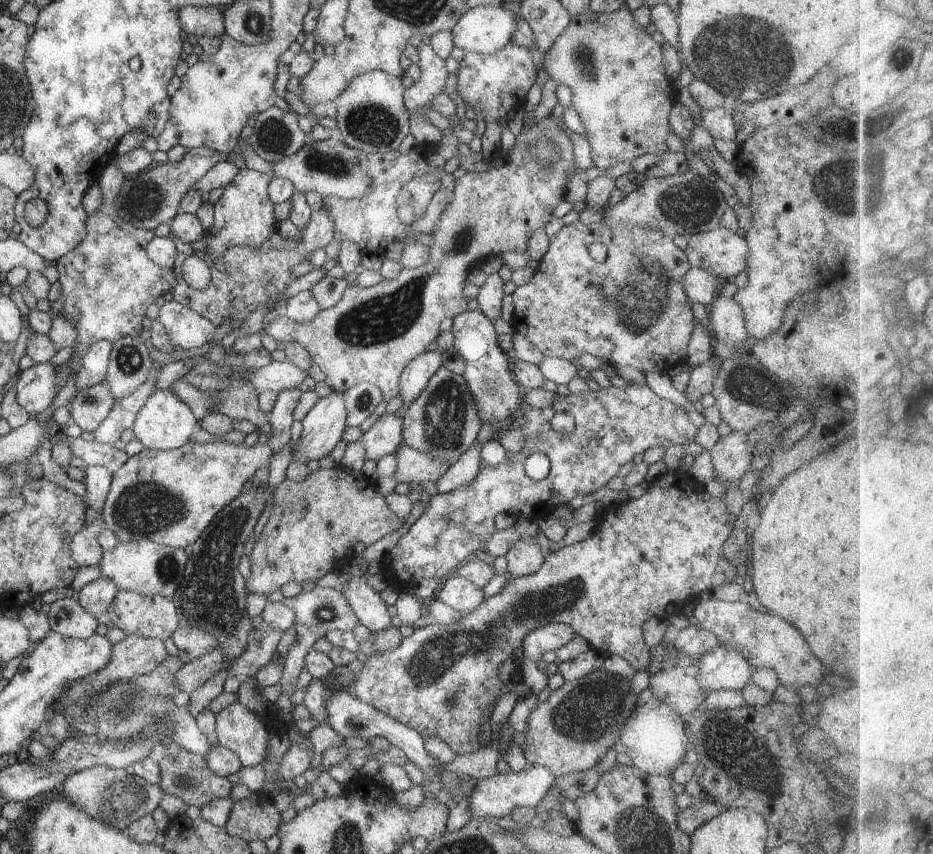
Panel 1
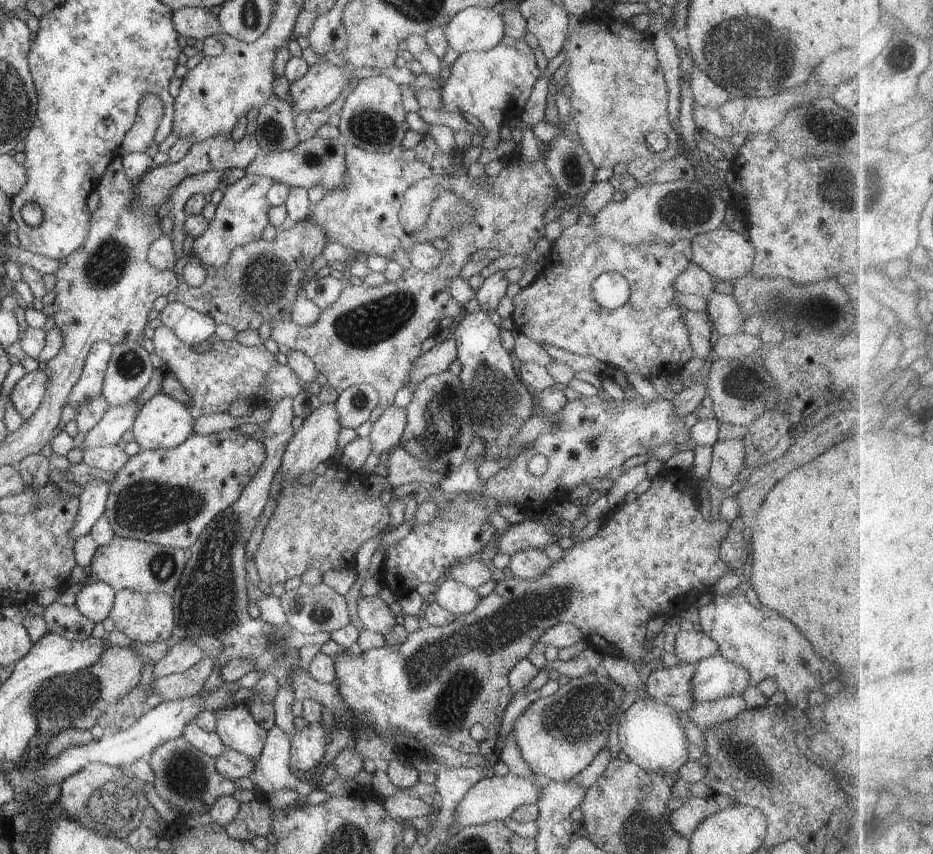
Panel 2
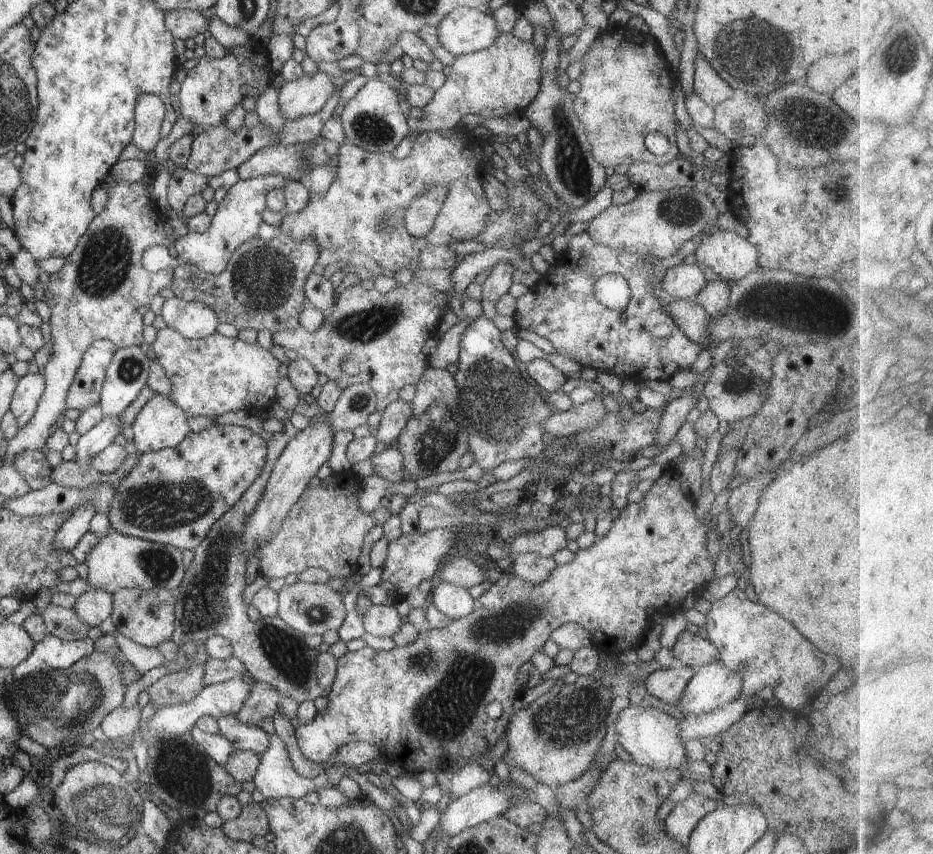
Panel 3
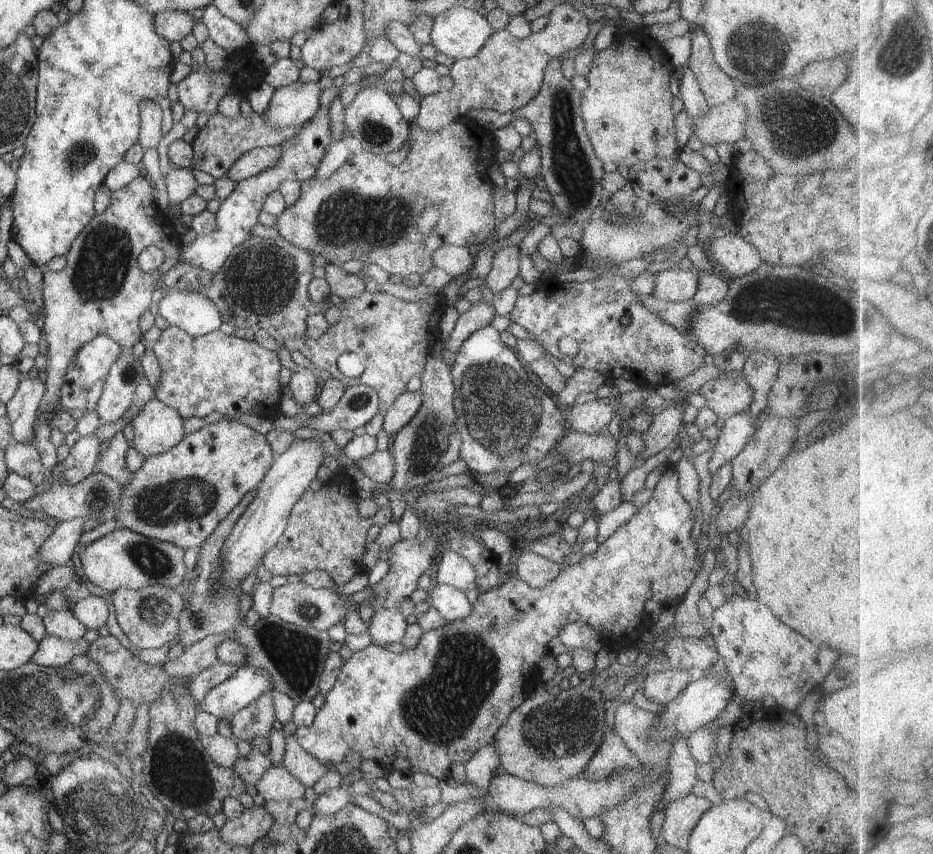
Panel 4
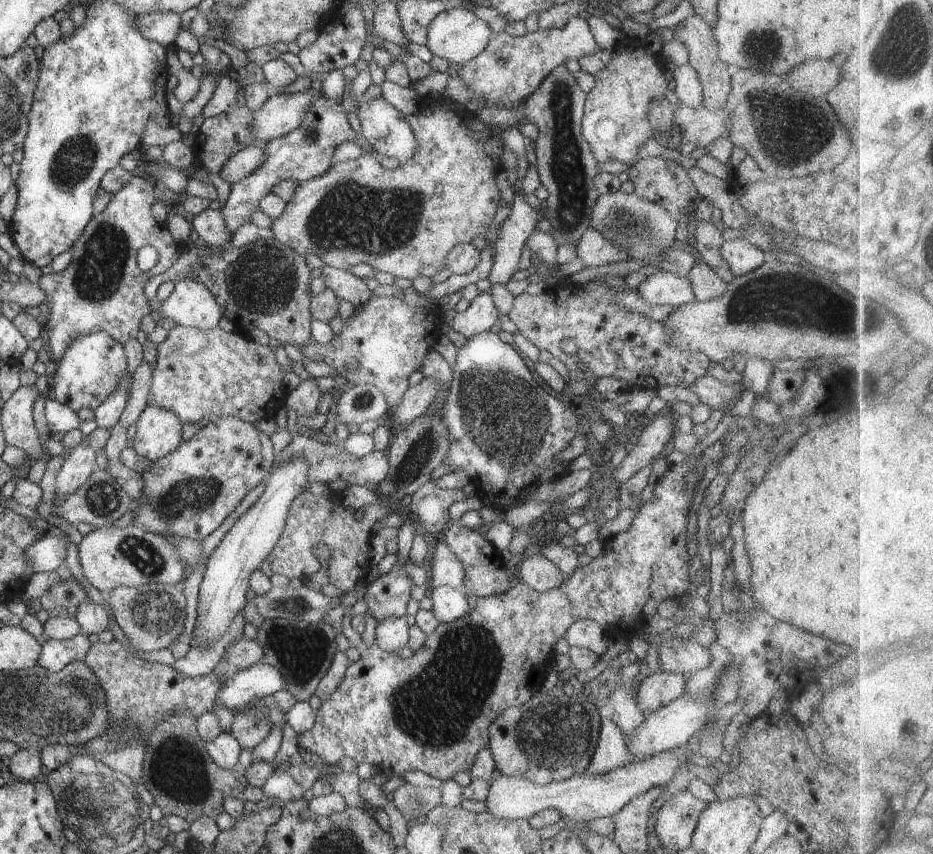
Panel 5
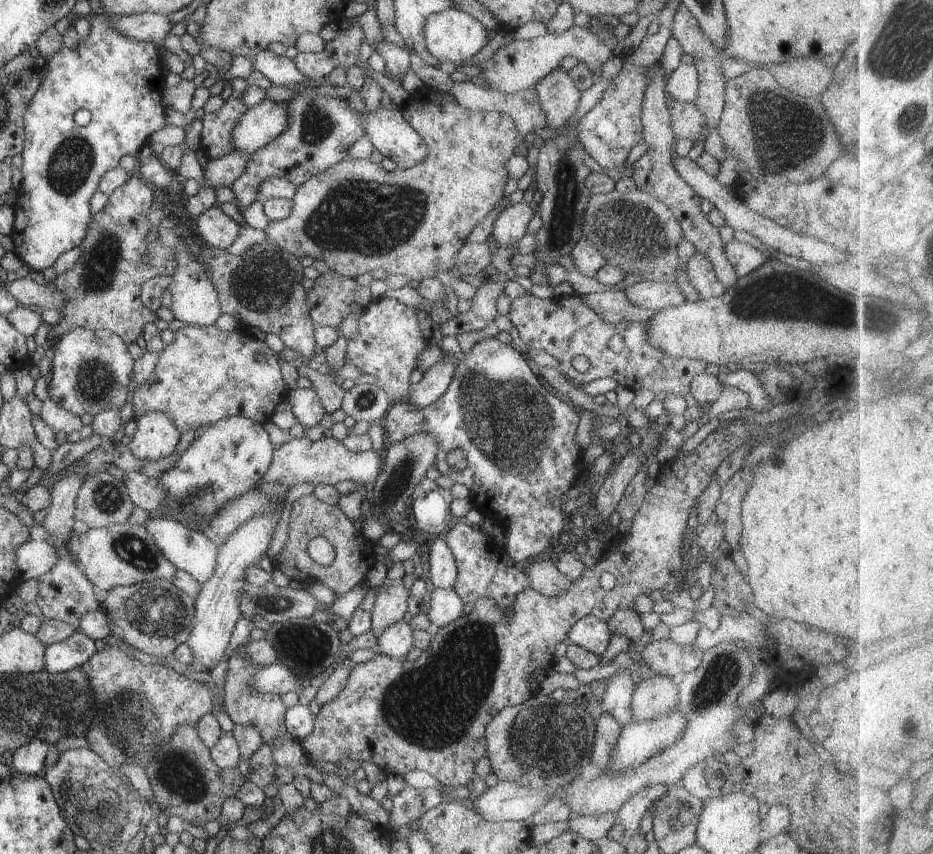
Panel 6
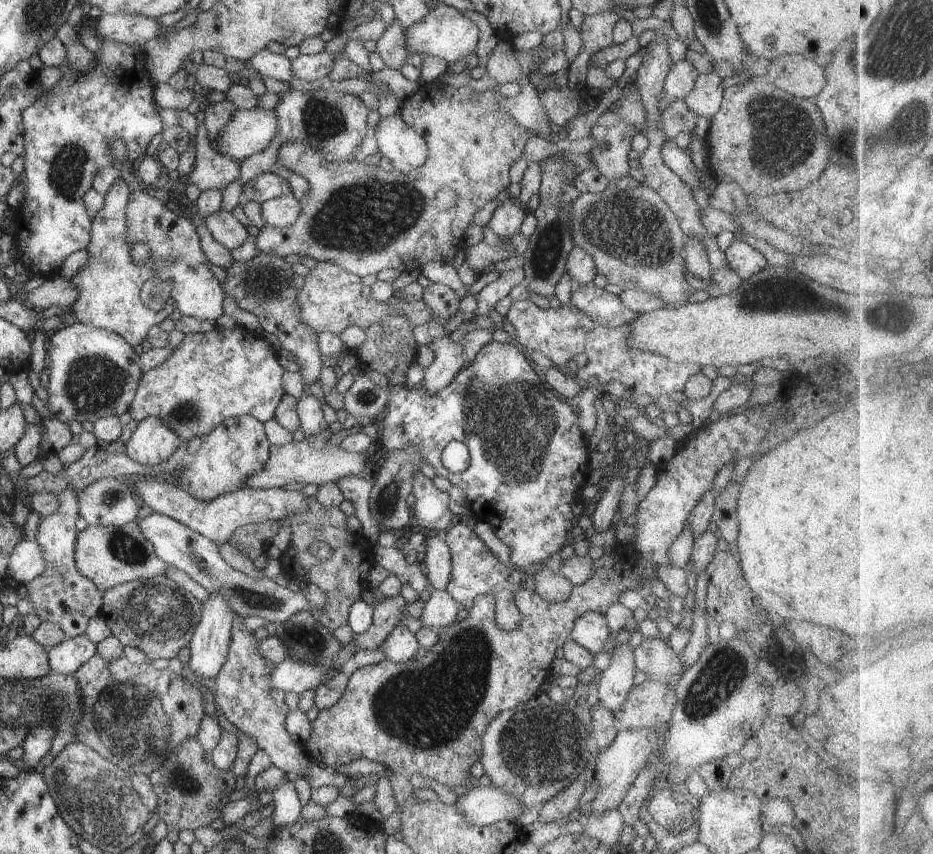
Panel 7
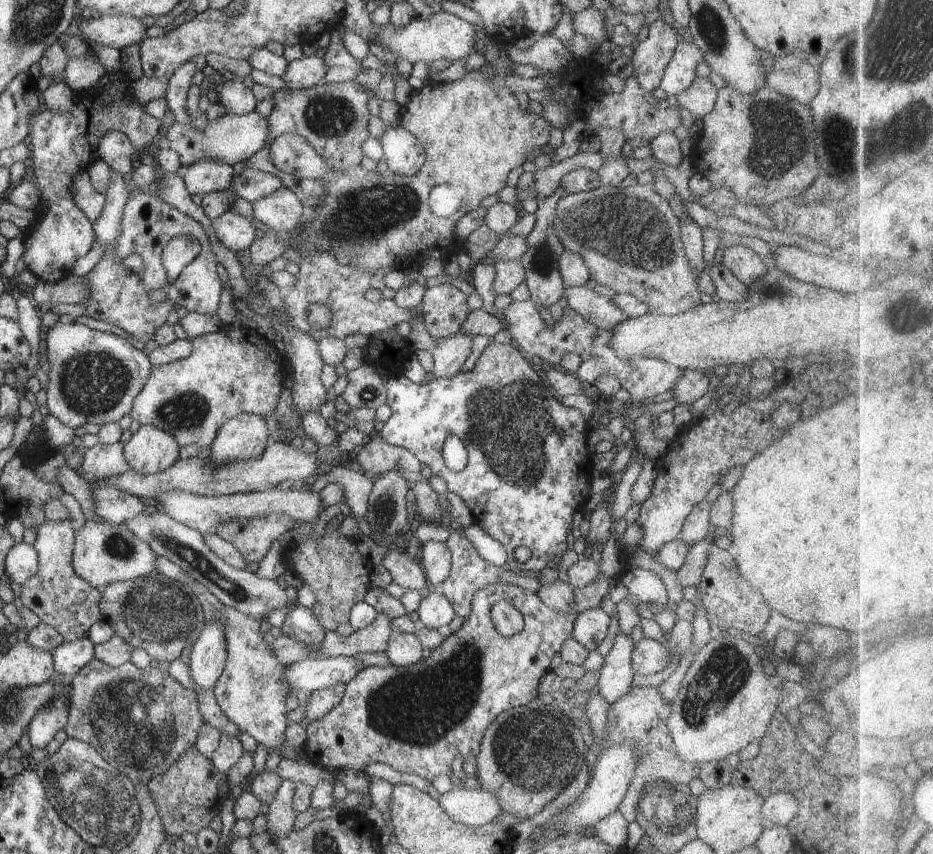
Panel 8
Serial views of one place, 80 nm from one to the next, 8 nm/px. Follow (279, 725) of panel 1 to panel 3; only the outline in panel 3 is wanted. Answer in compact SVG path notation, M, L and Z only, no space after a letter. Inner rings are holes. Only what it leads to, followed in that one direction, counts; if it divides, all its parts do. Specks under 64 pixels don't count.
M236 714L220 716L217 719L220 735L224 736L234 750L250 750L262 755L270 746L270 735L256 724L244 724L236 718Z

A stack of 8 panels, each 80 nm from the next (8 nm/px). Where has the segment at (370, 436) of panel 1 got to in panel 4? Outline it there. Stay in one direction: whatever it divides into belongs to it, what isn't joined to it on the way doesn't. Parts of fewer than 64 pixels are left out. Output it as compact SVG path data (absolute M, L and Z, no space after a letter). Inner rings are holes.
M418 390L418 392L405 391L383 414L384 425L382 428L388 437L392 438L406 424L409 424L412 416L420 411L420 406L422 406L422 390Z

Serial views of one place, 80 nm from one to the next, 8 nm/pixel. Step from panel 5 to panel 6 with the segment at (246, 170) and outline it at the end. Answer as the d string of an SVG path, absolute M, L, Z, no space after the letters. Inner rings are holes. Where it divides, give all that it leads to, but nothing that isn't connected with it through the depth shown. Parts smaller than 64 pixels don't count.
M233 151L224 158L216 158L216 160L207 160L201 157L204 178L206 184L212 189L222 187L232 187L232 184L246 171L248 162L250 162L250 154L244 152Z

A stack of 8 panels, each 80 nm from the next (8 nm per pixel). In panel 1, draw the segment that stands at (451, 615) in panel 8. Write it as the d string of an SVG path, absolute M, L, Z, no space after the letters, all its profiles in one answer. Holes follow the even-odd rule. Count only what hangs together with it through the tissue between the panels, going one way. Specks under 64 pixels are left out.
M451 574L442 584L442 588L436 590L435 598L453 610L468 615L480 606L488 596L482 588L468 582L466 578Z

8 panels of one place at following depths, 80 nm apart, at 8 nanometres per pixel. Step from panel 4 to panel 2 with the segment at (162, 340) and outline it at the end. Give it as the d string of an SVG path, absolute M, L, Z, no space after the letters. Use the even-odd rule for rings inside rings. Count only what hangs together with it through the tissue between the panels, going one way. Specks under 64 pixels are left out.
M167 327L154 330L154 351L164 361L164 368L176 378L186 392L188 400L183 404L190 410L195 420L203 415L228 413L232 402L238 398L254 398L257 400L266 390L266 372L276 366L277 358L264 346L242 346L233 339L221 340L211 338L212 348L208 352L196 352L192 346L180 341Z

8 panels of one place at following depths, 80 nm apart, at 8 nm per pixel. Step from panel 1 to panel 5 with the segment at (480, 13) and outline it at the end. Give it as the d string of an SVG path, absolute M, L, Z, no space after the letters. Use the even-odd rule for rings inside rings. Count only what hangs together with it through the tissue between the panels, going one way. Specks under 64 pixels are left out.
M466 6L457 7L439 13L429 24L427 42L425 46L430 49L433 56L438 56L448 63L464 65L466 62L479 56L495 38L495 34L488 24L475 16Z

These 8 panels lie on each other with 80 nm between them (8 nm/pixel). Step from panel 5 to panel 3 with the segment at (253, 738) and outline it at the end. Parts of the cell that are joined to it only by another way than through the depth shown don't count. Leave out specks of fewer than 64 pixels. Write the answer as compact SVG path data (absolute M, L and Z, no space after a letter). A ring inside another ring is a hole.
M263 681L251 684L250 696L244 700L236 718L244 724L259 726L262 720L270 720L276 714L282 700L282 694Z

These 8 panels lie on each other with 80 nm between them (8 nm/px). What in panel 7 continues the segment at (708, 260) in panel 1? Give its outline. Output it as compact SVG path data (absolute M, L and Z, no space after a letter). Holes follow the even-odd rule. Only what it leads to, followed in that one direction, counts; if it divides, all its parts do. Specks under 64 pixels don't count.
M734 240L724 251L728 265L738 274L741 280L748 280L756 272L767 266L766 258L758 250L746 243Z

